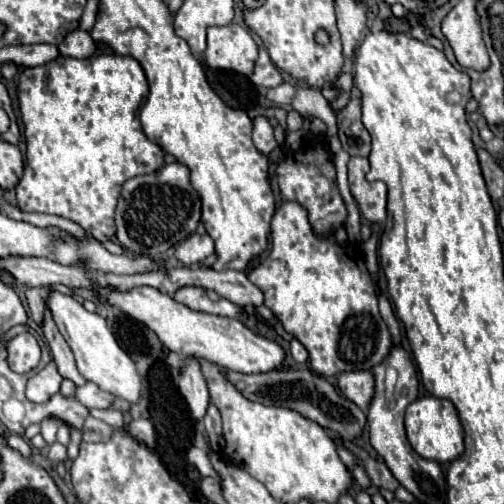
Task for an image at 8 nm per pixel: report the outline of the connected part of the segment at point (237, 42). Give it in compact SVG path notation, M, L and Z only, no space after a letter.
M227 24L207 30L205 62L211 68L231 70L249 76L253 72L257 54L257 42L245 26Z

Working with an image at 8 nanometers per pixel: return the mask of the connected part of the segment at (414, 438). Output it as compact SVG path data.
M423 396L423 398L417 398L415 402L411 402L405 412L405 430L407 430L407 438L413 446L413 450L423 458L445 464L445 462L451 462L457 456L461 456L461 452L463 452L463 436L465 436L463 426L459 422L455 406L445 398Z

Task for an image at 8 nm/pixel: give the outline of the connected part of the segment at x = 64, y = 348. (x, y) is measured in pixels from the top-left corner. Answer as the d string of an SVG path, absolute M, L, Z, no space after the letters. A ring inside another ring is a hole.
M45 312L45 326L43 326L43 334L45 334L45 340L47 340L47 344L49 344L51 356L53 356L55 364L57 364L57 368L59 368L59 374L61 374L63 378L71 380L77 388L79 388L79 386L83 386L87 380L79 374L79 370L77 370L77 366L75 366L75 358L73 358L73 354L71 354L69 346L65 344L63 336L59 334L57 326L53 324L53 320L51 320L49 312Z

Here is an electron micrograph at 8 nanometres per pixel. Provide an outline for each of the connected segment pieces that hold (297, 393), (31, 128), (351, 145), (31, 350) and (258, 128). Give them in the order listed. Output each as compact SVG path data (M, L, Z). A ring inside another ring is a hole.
M283 366L275 368L263 374L239 374L239 372L227 372L229 380L249 396L249 400L257 400L261 404L277 404L285 408L293 408L301 412L305 418L315 420L323 428L329 428L337 432L345 440L357 440L365 428L365 412L341 396L333 384L327 382L327 378L315 374L309 368L293 368L293 366Z
M101 54L85 60L59 56L57 60L25 68L19 74L19 106L25 124L25 172L17 192L17 206L23 212L43 212L69 218L83 226L99 242L111 240L115 236L113 212L121 186L131 176L149 174L165 164L165 152L151 140L145 138L141 124L135 122L139 104L147 96L147 80L139 62L131 56Z
M351 88L349 102L337 112L337 136L349 156L369 156L371 136L361 122L361 90Z
M29 334L5 340L5 348L7 348L7 362L13 372L31 372L39 364L41 348L37 340Z
M265 116L253 118L253 142L263 154L271 154L271 150L277 148L277 142L273 138L273 126Z

